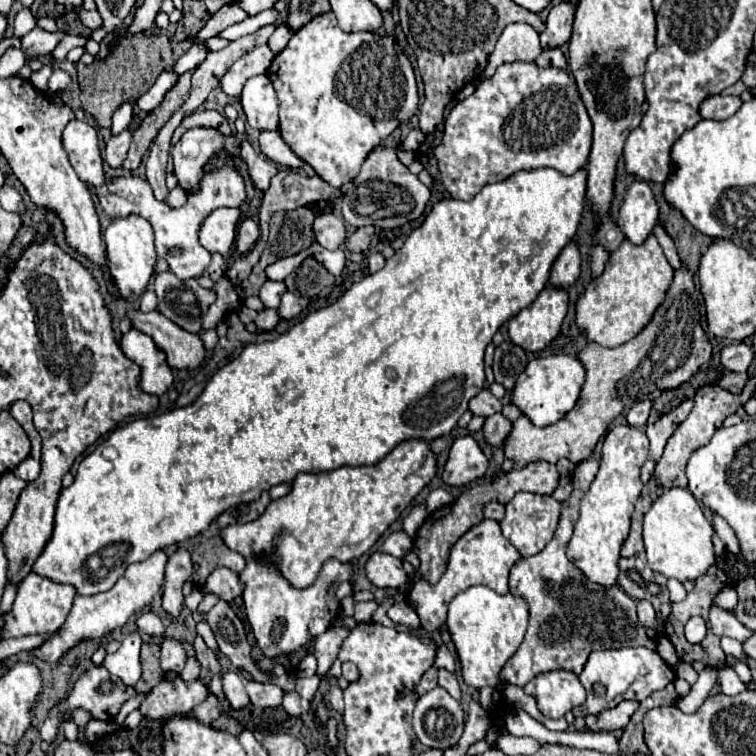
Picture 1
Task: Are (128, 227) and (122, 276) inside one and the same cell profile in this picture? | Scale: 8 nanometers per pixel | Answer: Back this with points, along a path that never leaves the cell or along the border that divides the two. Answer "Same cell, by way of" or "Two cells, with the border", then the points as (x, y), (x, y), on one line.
Same cell, by way of (134, 266)

